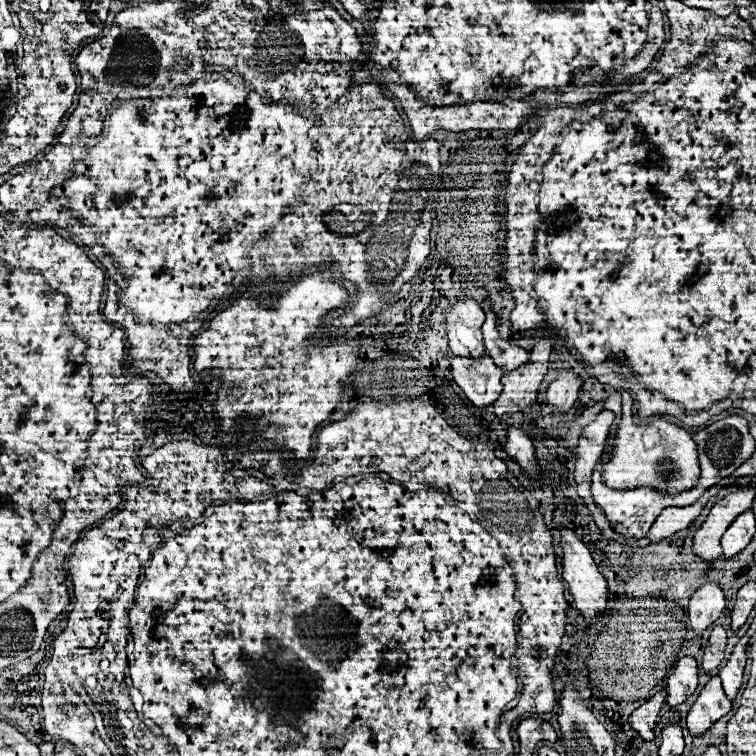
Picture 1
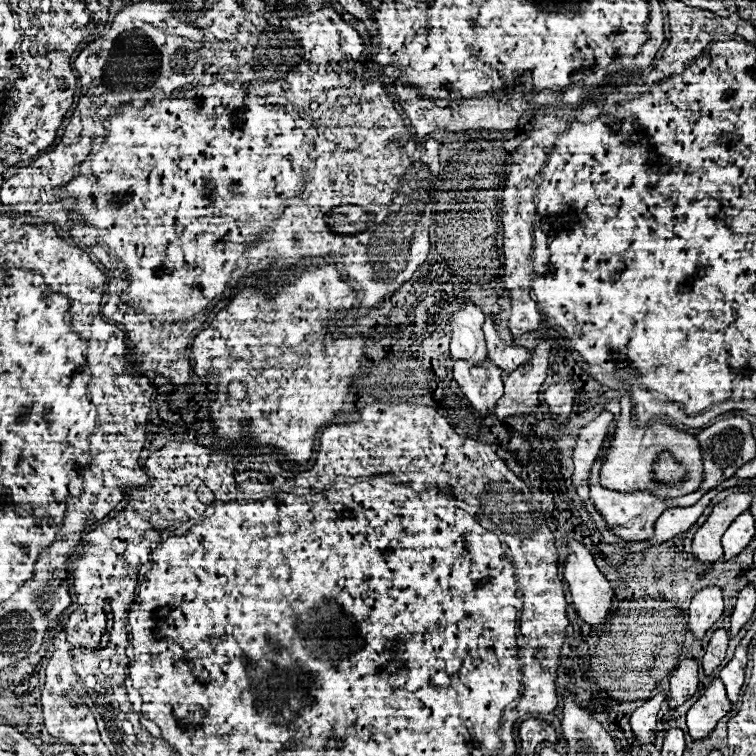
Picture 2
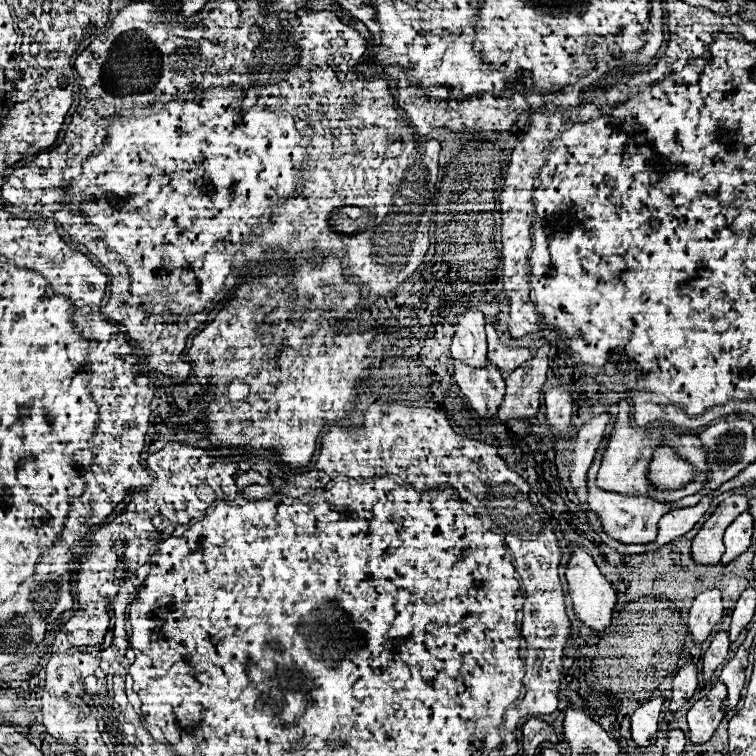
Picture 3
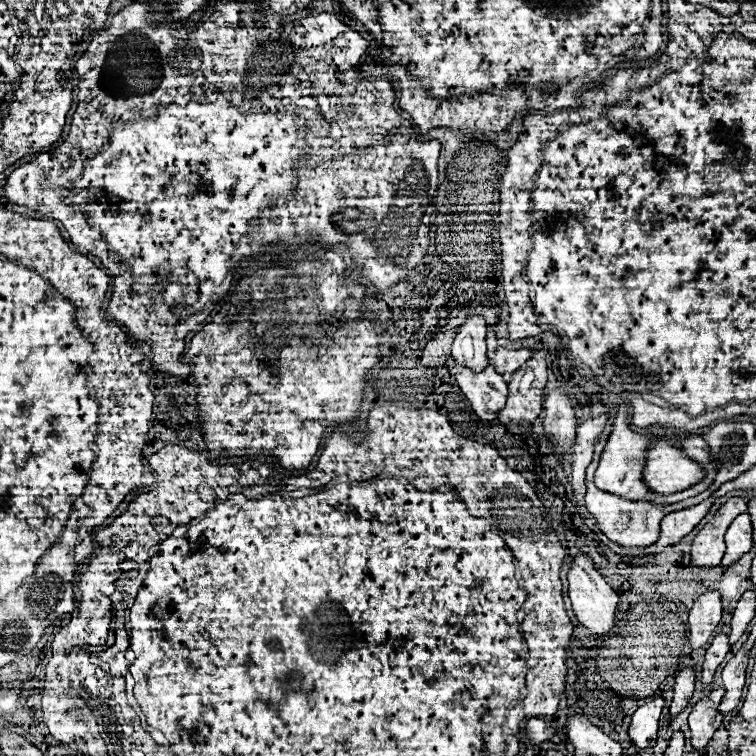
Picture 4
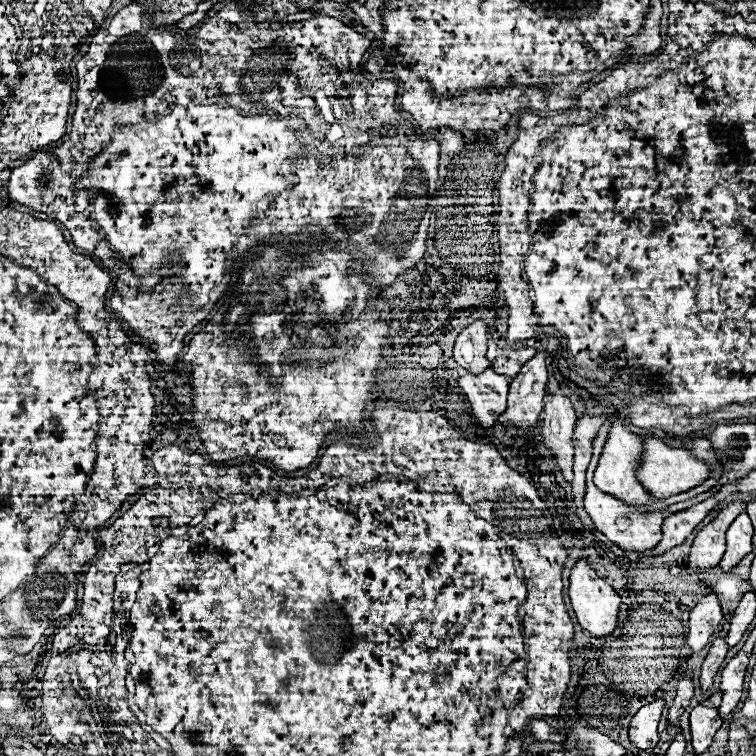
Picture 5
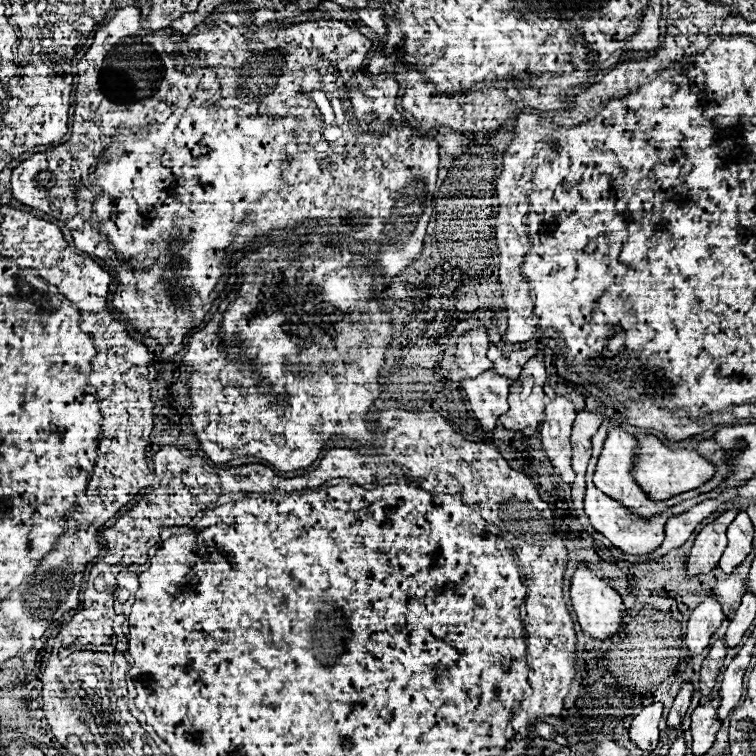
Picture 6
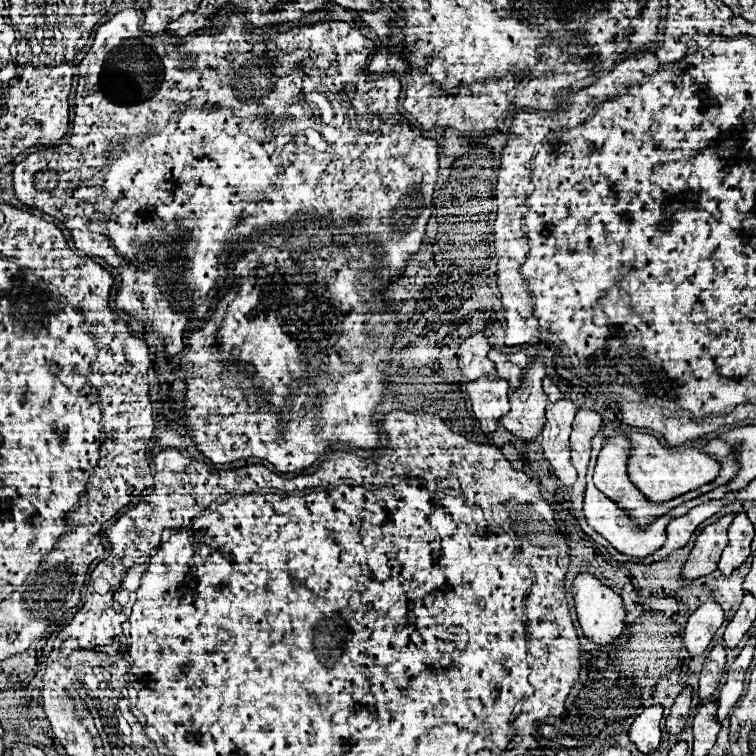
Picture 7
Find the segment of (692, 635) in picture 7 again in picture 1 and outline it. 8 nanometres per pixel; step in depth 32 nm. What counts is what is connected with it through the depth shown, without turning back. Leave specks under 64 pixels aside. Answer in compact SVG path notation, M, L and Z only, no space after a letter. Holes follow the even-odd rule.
M706 582L690 598L690 606L688 606L690 626L698 636L702 636L702 632L720 618L722 610L724 610L724 592L720 584Z

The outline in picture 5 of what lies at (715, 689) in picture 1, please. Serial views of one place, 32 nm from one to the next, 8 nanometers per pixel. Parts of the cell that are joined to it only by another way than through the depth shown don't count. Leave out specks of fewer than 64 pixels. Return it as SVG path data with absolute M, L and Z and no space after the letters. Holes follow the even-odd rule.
M722 690L714 692L708 700L700 702L692 712L690 712L690 732L692 732L692 746L694 752L702 754L708 750L716 730L722 726L722 718L718 714Z

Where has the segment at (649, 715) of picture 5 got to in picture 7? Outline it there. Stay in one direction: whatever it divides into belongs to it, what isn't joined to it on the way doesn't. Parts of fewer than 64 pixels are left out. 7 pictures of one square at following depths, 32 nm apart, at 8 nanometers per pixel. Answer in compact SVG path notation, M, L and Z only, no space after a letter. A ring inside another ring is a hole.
M656 704L656 706L644 708L644 712L640 716L636 716L636 720L632 722L628 736L638 746L640 752L652 754L658 748L658 744L660 744L660 720L662 720L662 706Z

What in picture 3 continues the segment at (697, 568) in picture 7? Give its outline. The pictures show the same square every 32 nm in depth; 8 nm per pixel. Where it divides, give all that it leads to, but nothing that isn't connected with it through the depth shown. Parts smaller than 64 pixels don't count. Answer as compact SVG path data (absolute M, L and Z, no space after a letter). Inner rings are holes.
M736 494L728 496L724 502L718 504L714 514L708 518L708 522L698 530L696 538L692 540L692 558L698 564L718 564L724 554L722 536L726 528L732 524L732 520L746 512L750 504L750 496Z

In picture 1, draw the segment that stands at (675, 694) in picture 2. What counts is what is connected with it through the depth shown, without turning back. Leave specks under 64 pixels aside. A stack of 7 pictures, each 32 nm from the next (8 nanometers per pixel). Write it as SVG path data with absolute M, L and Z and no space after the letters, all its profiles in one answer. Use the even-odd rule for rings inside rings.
M684 656L676 662L672 674L668 676L668 696L666 702L670 706L682 704L688 696L694 694L698 684L698 662L694 656Z

